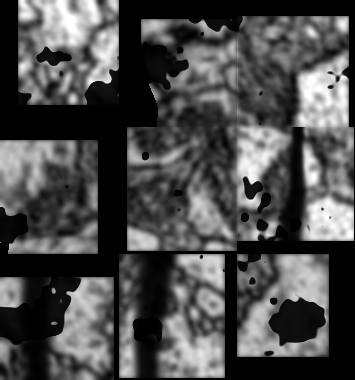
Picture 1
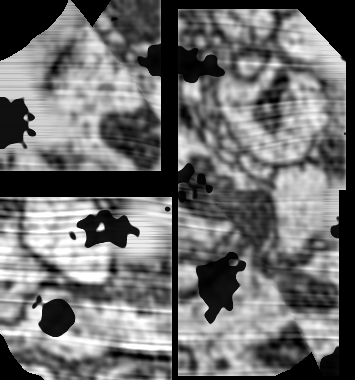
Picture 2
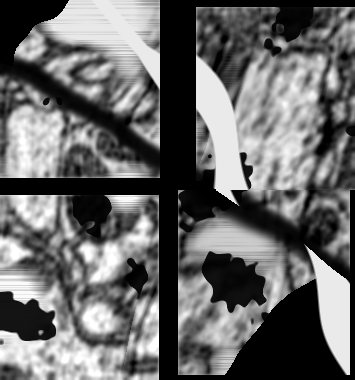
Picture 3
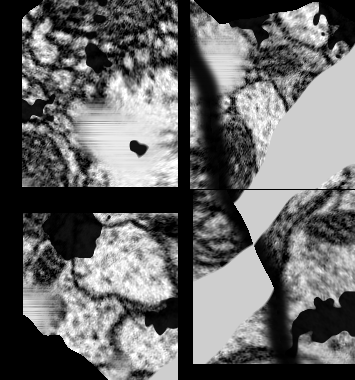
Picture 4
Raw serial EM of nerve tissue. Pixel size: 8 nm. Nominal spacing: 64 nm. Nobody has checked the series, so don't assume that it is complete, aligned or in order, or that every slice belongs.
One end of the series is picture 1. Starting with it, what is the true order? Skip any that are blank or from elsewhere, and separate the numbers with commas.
1, 3, 2, 4

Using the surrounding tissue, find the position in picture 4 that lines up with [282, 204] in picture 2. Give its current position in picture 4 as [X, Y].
[255, 131]

